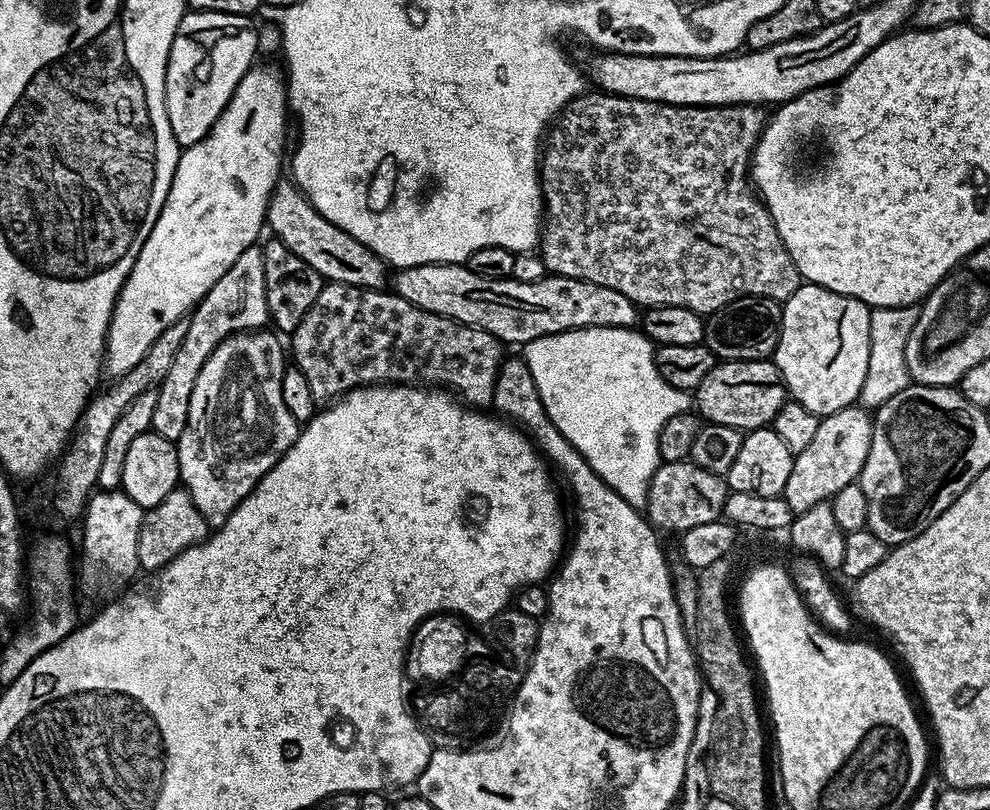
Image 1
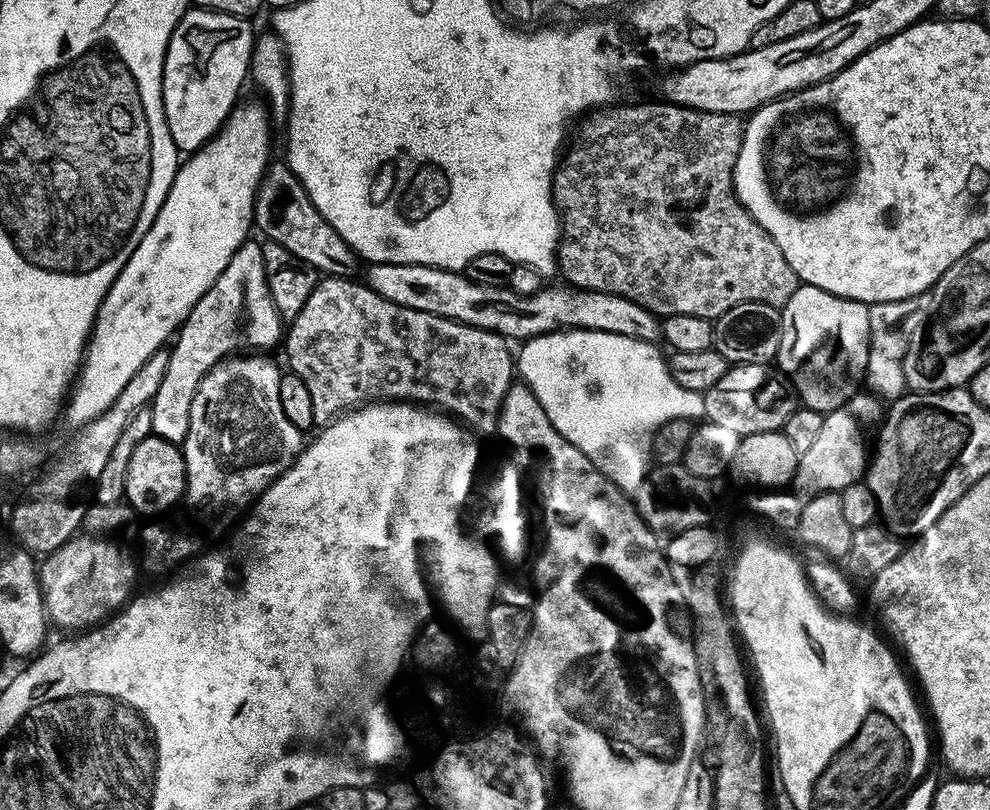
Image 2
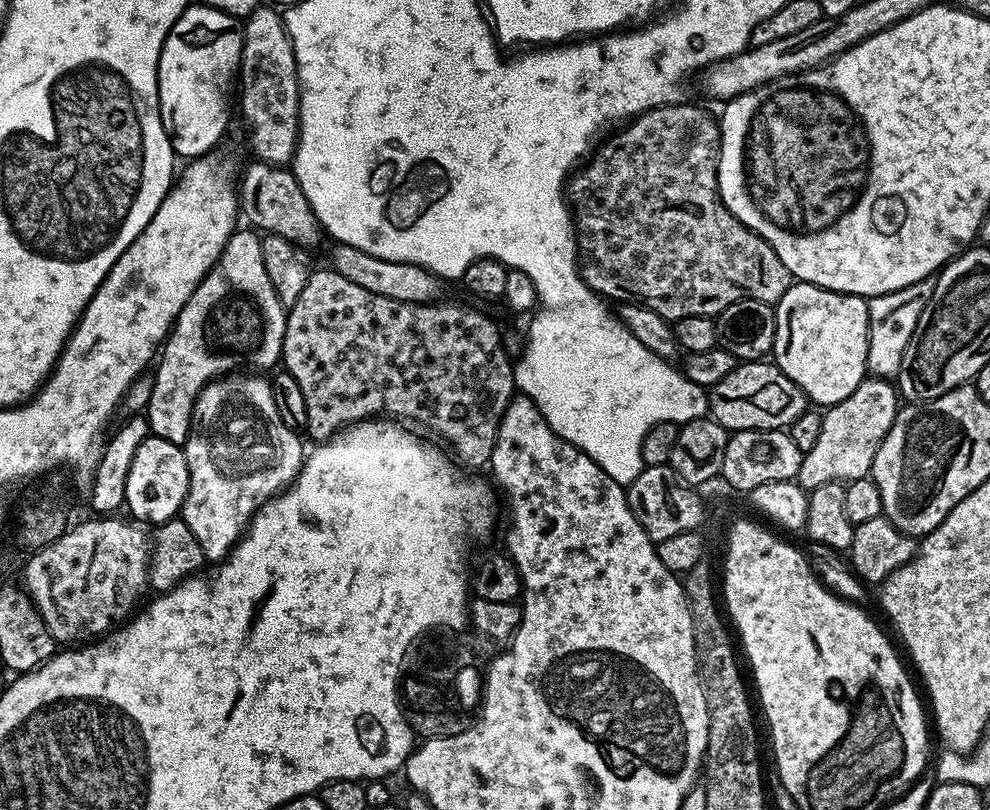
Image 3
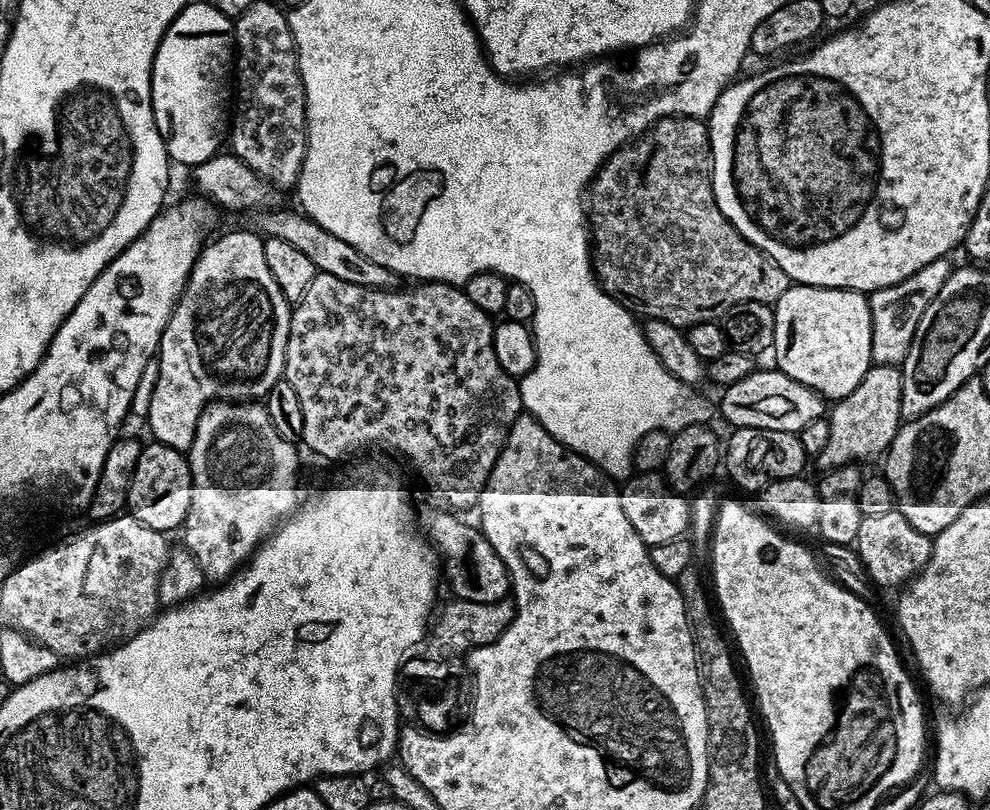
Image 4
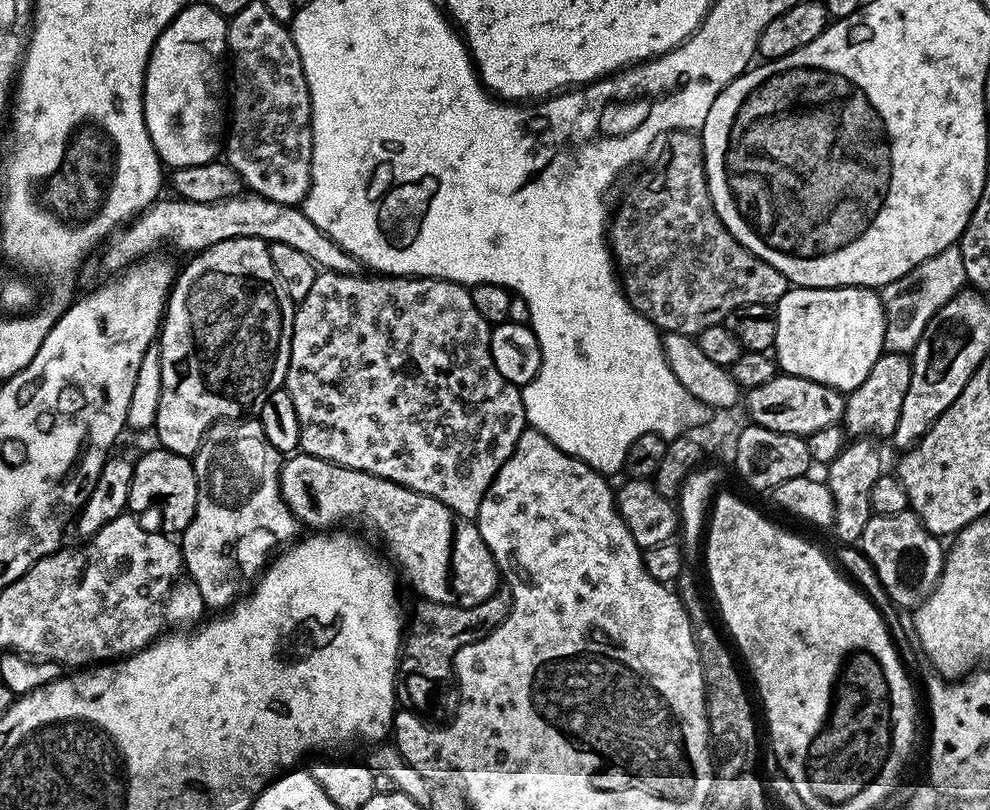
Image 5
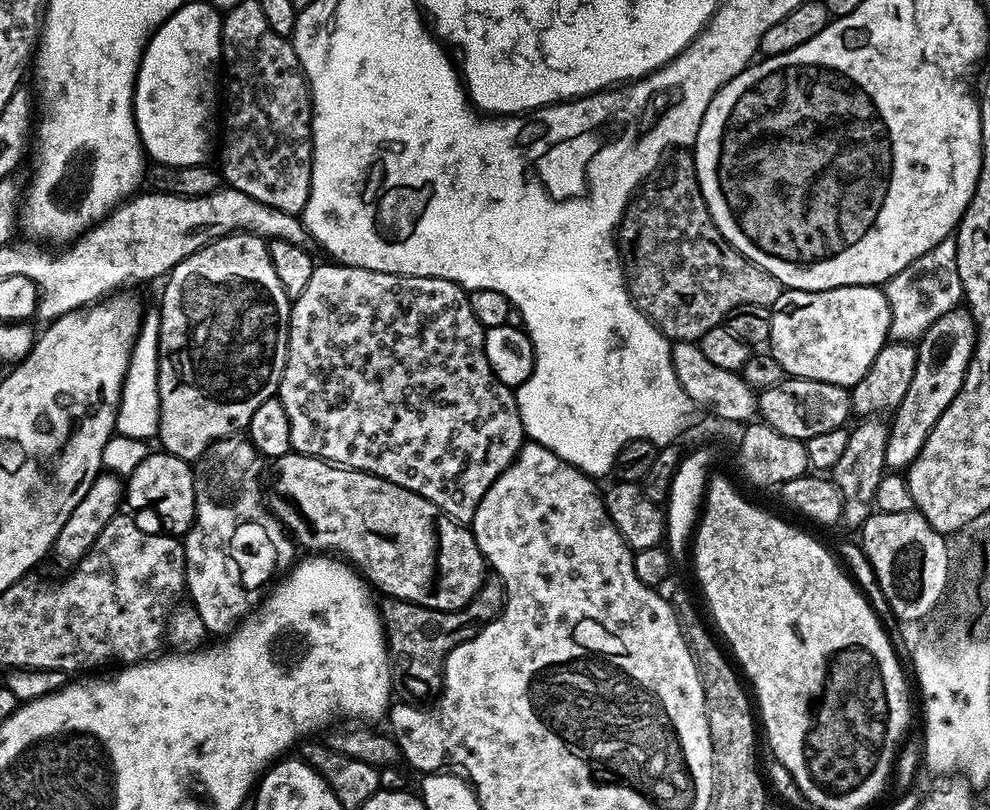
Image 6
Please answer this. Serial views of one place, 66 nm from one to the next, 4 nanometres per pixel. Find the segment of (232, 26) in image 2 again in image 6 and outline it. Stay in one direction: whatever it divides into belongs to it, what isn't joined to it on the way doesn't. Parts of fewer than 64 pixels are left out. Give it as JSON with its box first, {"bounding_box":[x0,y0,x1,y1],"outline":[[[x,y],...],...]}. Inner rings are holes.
{"bounding_box":[136,3,224,168],"outline":[[[184,3],[172,17],[164,21],[155,32],[152,33],[152,39],[148,42],[148,47],[144,50],[144,56],[140,60],[140,73],[136,76],[136,125],[140,130],[140,140],[144,143],[144,151],[149,157],[156,159],[155,163],[160,166],[170,168],[181,168],[182,166],[194,166],[203,164],[209,158],[208,151],[212,148],[212,135],[217,135],[218,124],[216,128],[216,107],[220,104],[220,96],[216,93],[216,67],[222,64],[222,37],[224,35],[224,25],[222,16],[217,9],[213,8],[211,3],[192,4]]]}

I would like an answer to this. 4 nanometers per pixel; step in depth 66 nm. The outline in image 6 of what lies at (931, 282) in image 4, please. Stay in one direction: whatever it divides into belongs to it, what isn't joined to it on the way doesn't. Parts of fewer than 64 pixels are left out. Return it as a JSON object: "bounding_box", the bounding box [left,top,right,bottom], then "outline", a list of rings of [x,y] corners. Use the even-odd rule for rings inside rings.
{"bounding_box":[883,238,965,341],"outline":[[[949,238],[938,242],[938,246],[929,248],[926,254],[922,254],[910,266],[906,266],[898,274],[894,274],[883,285],[884,292],[888,295],[888,304],[892,307],[892,321],[890,322],[890,336],[892,340],[919,341],[920,337],[934,326],[947,312],[957,311],[956,304],[965,299],[962,278],[958,276],[958,246],[955,239]]]}

